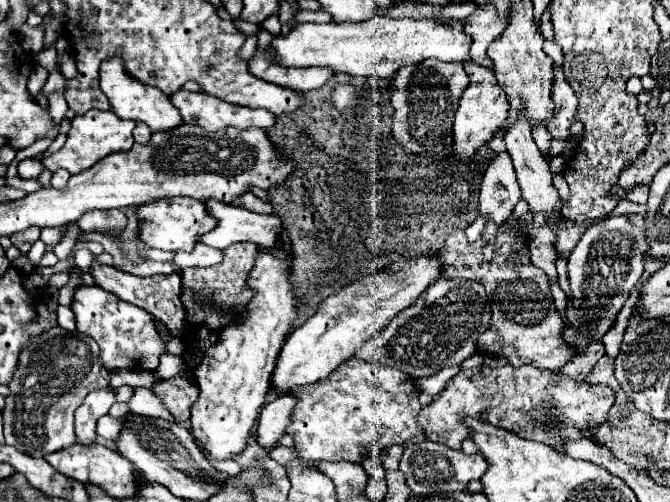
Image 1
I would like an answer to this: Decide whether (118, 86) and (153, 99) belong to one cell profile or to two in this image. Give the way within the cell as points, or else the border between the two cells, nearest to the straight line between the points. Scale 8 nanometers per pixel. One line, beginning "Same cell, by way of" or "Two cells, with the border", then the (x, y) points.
Same cell, by way of (134, 102)

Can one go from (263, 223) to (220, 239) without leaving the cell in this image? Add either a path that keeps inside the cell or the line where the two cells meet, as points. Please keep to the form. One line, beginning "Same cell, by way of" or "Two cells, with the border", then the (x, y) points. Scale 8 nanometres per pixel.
Same cell, by way of (257, 224)

